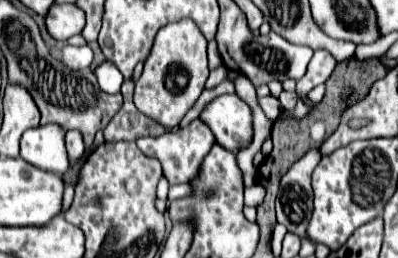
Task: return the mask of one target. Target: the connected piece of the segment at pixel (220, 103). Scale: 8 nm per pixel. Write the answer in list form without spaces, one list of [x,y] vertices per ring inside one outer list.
[[[238,95],[216,97],[202,109],[200,119],[210,127],[216,143],[232,153],[252,141],[252,111]]]

